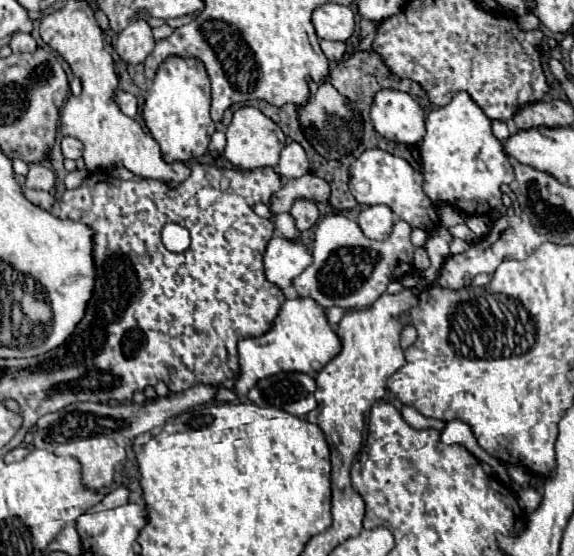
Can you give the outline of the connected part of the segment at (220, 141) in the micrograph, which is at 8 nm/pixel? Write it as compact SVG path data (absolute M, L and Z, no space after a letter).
M216 132L212 136L212 142L210 142L210 148L208 150L210 150L212 156L222 156L224 148L226 148L226 136L224 136L224 132Z

